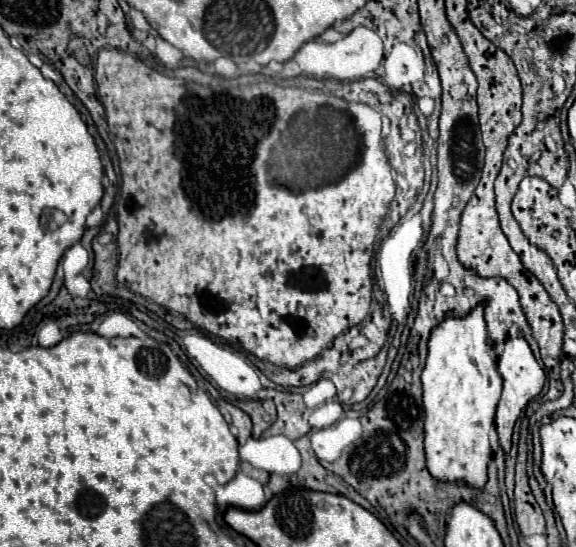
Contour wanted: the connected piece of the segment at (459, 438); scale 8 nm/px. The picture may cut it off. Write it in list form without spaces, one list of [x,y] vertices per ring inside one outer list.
[[[478,304],[468,314],[444,318],[428,338],[428,356],[422,370],[424,388],[424,448],[426,466],[436,480],[464,480],[472,486],[486,484],[486,468],[492,458],[490,428],[500,400],[502,380],[492,356],[484,306]]]

